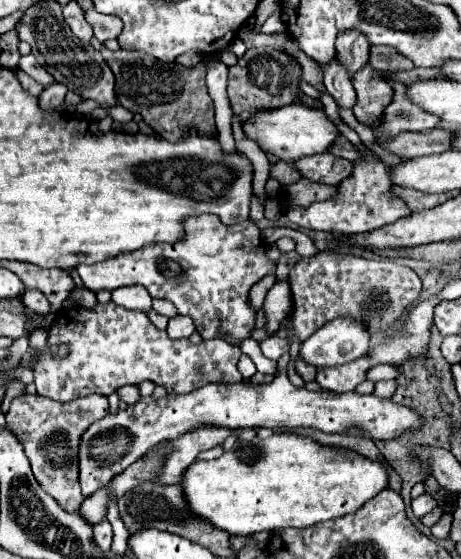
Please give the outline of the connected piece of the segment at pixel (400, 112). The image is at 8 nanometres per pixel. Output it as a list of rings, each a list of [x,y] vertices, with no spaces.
[[[395,82],[393,84],[393,100],[383,110],[381,122],[375,128],[377,136],[383,140],[391,140],[401,132],[425,132],[439,126],[439,118],[407,100],[407,86]]]

